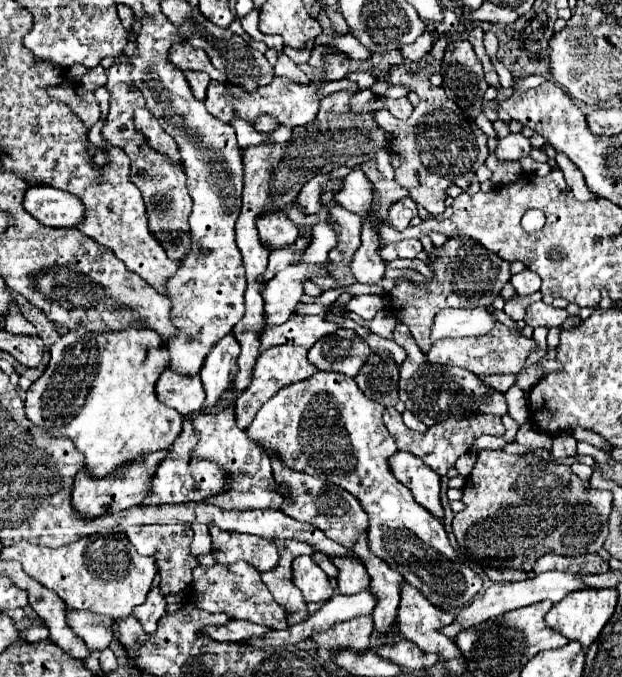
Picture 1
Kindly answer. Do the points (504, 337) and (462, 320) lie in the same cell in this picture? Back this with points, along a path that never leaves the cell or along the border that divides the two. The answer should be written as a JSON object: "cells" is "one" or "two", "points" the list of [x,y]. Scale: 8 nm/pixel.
{"cells":"two","points":[[431,343],[436,343],[438,340],[446,338],[483,336],[490,332],[497,322]]}

